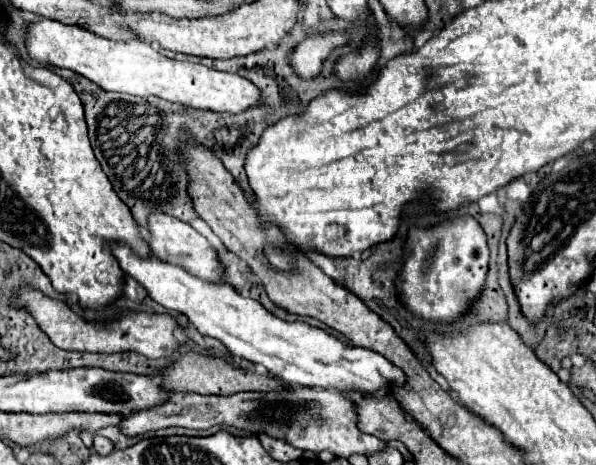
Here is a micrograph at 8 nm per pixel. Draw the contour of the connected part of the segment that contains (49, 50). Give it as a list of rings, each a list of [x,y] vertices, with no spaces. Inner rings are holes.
[[[39,18],[27,22],[25,26],[25,48],[33,60],[41,64],[69,68],[93,80],[103,90],[111,92],[125,92],[133,96],[159,96],[169,102],[219,114],[241,114],[249,108],[255,108],[261,100],[261,90],[251,80],[239,74],[219,72],[201,64],[167,58],[153,50],[151,44],[143,42],[141,38],[113,42],[77,24],[63,24],[57,20]]]

